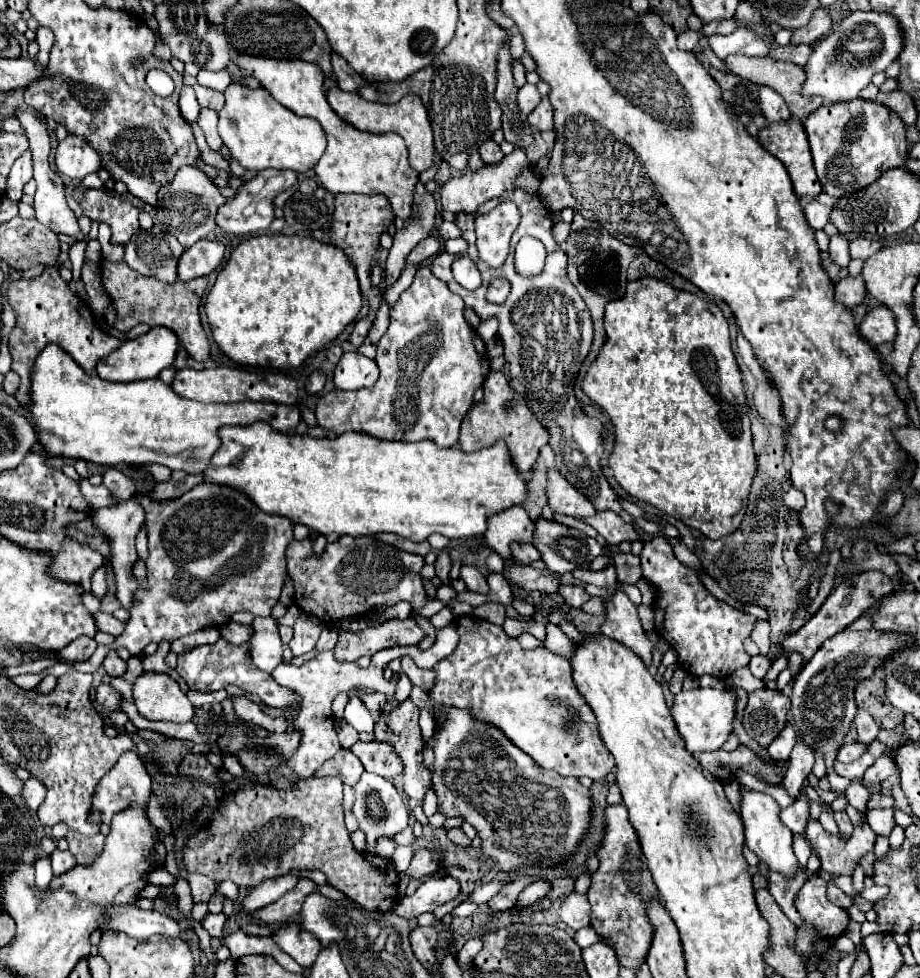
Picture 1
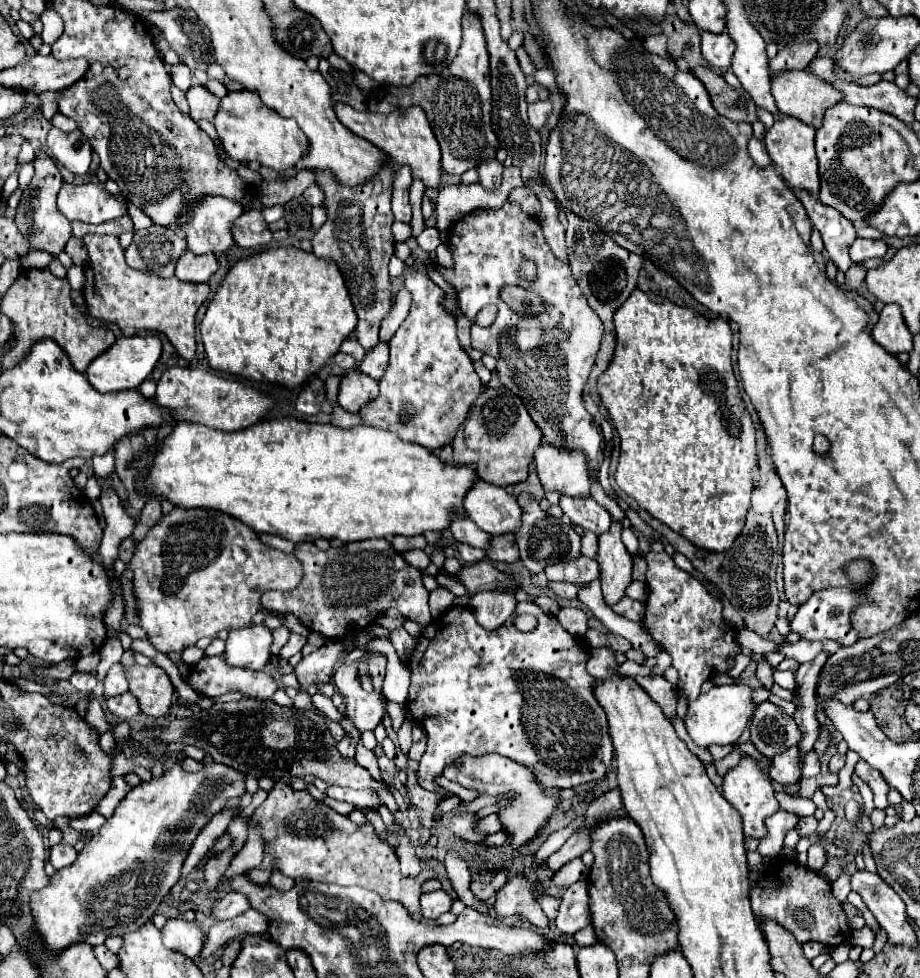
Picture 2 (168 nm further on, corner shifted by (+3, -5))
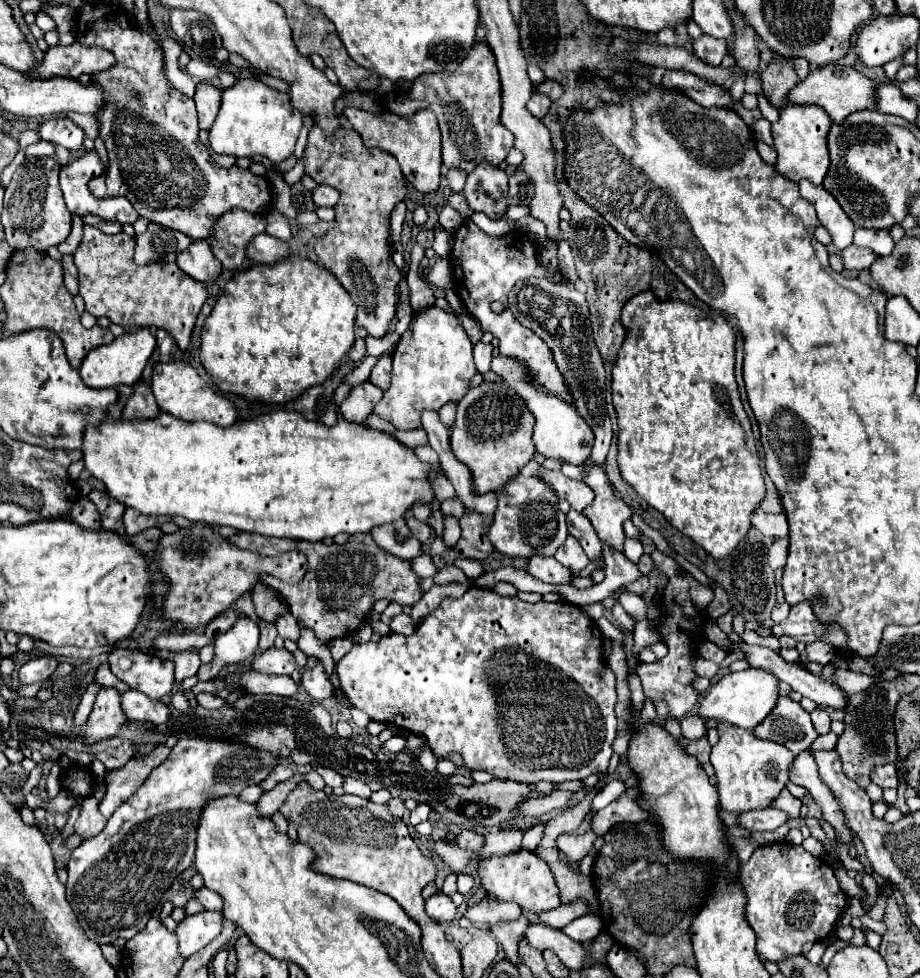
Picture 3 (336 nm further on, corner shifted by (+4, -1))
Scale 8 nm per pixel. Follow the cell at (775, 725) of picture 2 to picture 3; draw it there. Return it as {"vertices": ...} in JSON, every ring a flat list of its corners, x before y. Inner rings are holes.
{"vertices":[[781,696,777,708,753,732,765,740,785,744,795,756,809,750,819,736,809,712,789,696]]}

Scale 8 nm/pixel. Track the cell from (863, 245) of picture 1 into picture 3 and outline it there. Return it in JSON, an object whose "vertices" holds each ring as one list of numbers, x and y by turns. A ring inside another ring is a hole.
{"vertices":[[855,228,853,244,873,250,877,256,887,256,895,246,889,236,889,230,869,230,869,228]]}

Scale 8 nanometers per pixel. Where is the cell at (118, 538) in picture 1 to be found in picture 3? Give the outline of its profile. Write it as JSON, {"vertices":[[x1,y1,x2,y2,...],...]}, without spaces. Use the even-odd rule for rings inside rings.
{"vertices":[[139,380,137,384,133,384,133,390,135,392,131,394,123,408,123,418,155,418,159,414,159,408,151,394,149,384]]}

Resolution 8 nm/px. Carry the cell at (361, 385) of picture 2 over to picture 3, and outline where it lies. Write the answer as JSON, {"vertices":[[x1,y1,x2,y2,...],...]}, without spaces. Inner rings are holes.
{"vertices":[[369,382,355,386,351,390,351,394,339,406,343,420,365,426,367,416,373,412,373,406,381,400,381,396,383,396,383,390]]}

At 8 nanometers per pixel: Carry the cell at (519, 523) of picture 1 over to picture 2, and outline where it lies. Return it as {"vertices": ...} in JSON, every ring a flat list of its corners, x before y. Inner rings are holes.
{"vertices":[[478,480,464,500,468,518,472,518,484,532,504,536,520,528,520,506,512,494,500,486]]}

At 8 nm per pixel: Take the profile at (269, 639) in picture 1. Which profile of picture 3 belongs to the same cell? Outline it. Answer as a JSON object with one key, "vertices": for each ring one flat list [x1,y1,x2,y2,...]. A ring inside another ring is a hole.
{"vertices":[[241,616,225,634,215,640,215,658,211,664,203,664,197,672,199,680,213,680,225,666,245,664,257,652,259,628,257,622]]}

